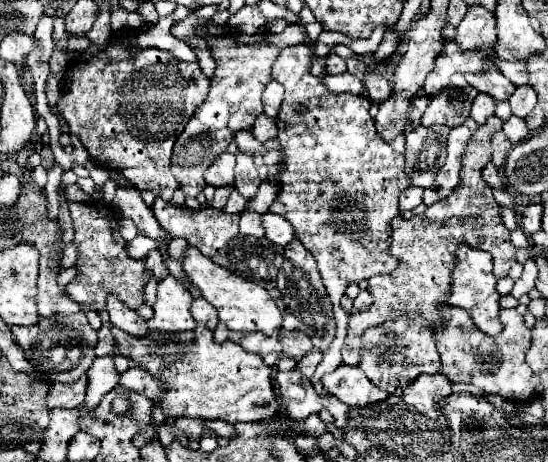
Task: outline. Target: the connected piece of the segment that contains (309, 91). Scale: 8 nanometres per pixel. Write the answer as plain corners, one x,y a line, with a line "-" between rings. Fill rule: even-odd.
293,45
293,47
285,47
273,65
273,79
277,79
289,91
287,93
289,101
281,105
281,111
293,111
293,115
287,119
279,119
277,123
279,127
277,137
285,157
279,165
279,191
269,211
285,217
295,227
295,237
317,259
323,285
333,303
333,311
337,319
337,335
329,351
323,353
323,361
317,365
315,375
311,377
311,385
315,387
315,391
325,397
329,393
323,389
321,377
341,365
341,347
347,335
349,315
341,309
339,299
343,297
349,283
363,281
373,275
387,275
397,267
399,261
387,253
391,247
391,221
399,215
399,195
411,185
411,179
403,171
405,157
393,151
391,145
377,135
373,119
369,115
371,101
353,93
335,95
327,91
323,79
313,77
309,73
311,61
313,61
311,45
-
299,105
305,109
305,113
297,113

